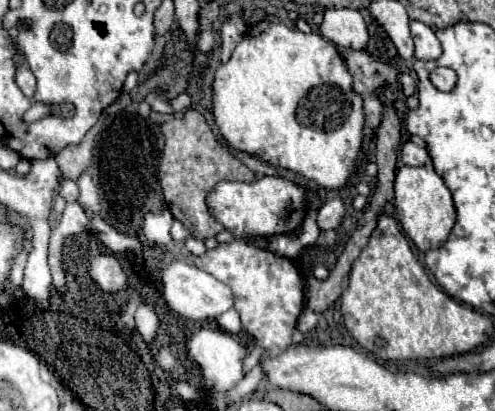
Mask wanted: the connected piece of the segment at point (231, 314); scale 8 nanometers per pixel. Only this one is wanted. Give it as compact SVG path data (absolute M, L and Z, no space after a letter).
M232 308L232 310L228 310L228 312L224 312L222 316L218 316L216 318L216 324L222 328L222 330L226 330L226 332L230 332L230 334L238 334L240 332L240 316L238 316L238 312Z

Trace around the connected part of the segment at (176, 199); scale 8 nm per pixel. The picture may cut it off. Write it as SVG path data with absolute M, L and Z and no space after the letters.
M186 110L174 120L164 122L162 134L166 136L166 146L160 160L160 186L172 216L182 220L190 228L190 234L198 240L218 236L224 226L212 218L206 206L206 196L212 192L212 188L216 188L216 184L224 180L256 182L256 174L218 142L206 118L196 110Z

